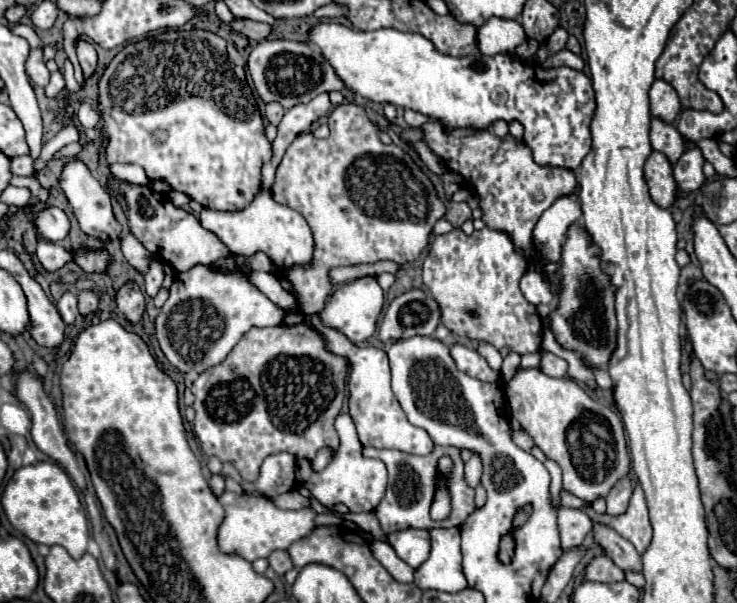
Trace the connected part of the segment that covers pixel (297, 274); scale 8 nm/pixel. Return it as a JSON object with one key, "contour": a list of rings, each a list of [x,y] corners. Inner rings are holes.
{"contour":[[[354,103],[338,105],[330,117],[330,137],[316,139],[312,133],[302,133],[288,147],[274,183],[274,199],[296,209],[310,225],[314,233],[314,265],[306,271],[294,267],[286,271],[292,281],[294,291],[300,293],[300,309],[304,315],[316,315],[324,309],[324,301],[330,295],[328,269],[332,265],[356,265],[356,263],[376,263],[382,259],[402,263],[412,263],[422,249],[428,245],[428,237],[438,219],[442,219],[446,207],[436,197],[430,179],[420,171],[420,167],[394,143],[384,145],[378,139],[378,129],[370,123],[364,109]]]}

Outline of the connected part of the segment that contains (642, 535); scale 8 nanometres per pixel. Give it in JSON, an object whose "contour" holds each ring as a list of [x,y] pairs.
{"contour":[[[640,485],[634,489],[634,495],[630,499],[628,511],[618,515],[618,517],[610,517],[610,515],[596,515],[592,507],[582,507],[584,513],[588,513],[590,519],[608,523],[612,529],[616,529],[626,541],[630,541],[636,551],[642,555],[652,541],[652,527],[650,527],[650,519],[648,519],[648,509],[646,509],[646,499],[644,493],[640,489]]]}

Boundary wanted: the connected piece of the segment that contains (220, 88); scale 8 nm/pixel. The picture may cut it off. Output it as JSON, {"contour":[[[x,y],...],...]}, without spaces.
{"contour":[[[172,29],[172,31],[166,31],[166,33],[152,35],[144,41],[126,45],[110,61],[104,75],[100,77],[100,83],[98,83],[98,111],[102,115],[104,131],[106,131],[106,137],[108,137],[108,145],[106,145],[106,151],[104,151],[104,157],[106,157],[108,163],[136,163],[146,171],[150,181],[168,181],[168,185],[174,191],[182,191],[190,199],[198,201],[202,207],[214,209],[214,211],[242,211],[260,193],[260,187],[262,187],[260,169],[266,161],[270,161],[272,145],[264,135],[264,125],[262,125],[262,117],[260,117],[256,99],[252,95],[252,89],[246,83],[244,59],[236,51],[236,47],[230,45],[228,41],[224,41],[222,37],[218,37],[210,31],[200,31],[200,29],[192,29],[192,31],[174,31]]]}

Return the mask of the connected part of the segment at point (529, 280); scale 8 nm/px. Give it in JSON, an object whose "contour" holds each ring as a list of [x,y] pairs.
{"contour":[[[528,271],[522,281],[520,281],[520,289],[524,293],[524,297],[532,303],[532,305],[540,305],[540,303],[552,303],[554,295],[552,295],[552,287],[548,285],[548,281],[544,279],[542,273],[538,271]]]}

